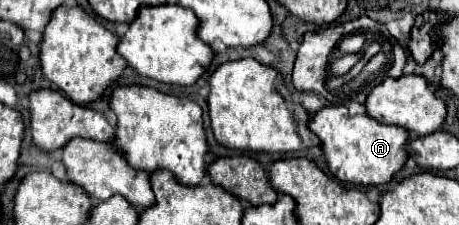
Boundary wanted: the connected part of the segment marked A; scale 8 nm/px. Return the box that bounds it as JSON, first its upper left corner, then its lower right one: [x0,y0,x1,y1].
[309,106,409,186]

